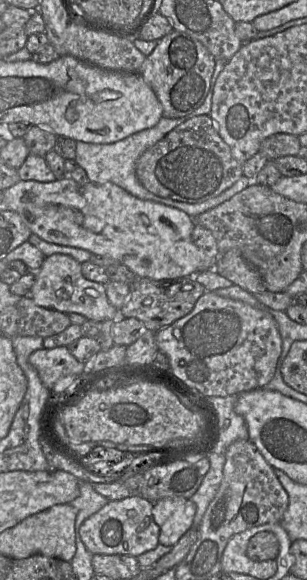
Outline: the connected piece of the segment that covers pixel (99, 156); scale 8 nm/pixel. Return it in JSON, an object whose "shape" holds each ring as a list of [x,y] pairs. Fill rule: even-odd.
{"shape":[[[217,59],[215,61],[215,68],[210,80],[207,96],[202,105],[188,115],[179,118],[167,118],[165,116],[162,116],[155,126],[134,133],[120,141],[113,143],[93,144],[76,141],[75,162],[85,170],[89,181],[94,184],[111,182],[123,188],[128,193],[139,199],[150,200],[168,206],[167,199],[152,194],[139,182],[136,175],[137,160],[144,151],[160,141],[168,132],[173,130],[176,126],[184,123],[192,117],[210,114],[214,85],[226,62],[227,61],[223,59]]]}

